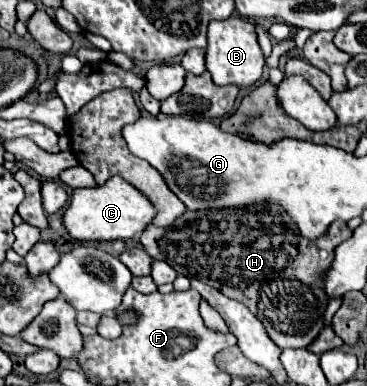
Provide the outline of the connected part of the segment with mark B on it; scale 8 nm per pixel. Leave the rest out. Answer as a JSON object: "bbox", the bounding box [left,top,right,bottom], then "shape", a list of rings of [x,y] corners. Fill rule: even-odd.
{"bbox":[206,16,264,86],"shape":[[[232,16],[228,20],[212,20],[208,26],[208,48],[206,48],[206,68],[218,86],[236,84],[252,86],[260,80],[264,68],[264,54],[256,40],[256,30],[250,20]]]}

